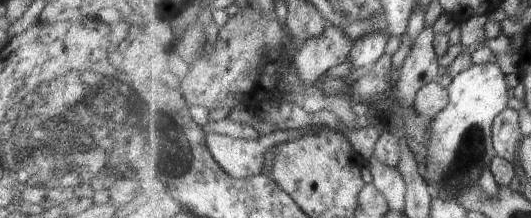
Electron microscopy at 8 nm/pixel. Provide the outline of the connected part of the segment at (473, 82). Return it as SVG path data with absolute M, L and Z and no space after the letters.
M498 62L474 64L454 77L448 86L451 102L431 124L429 160L427 172L424 173L433 198L455 202L467 186L480 182L485 168L491 168L491 163L498 156L494 145L494 122L499 114L509 108L509 98L512 97L506 75Z

